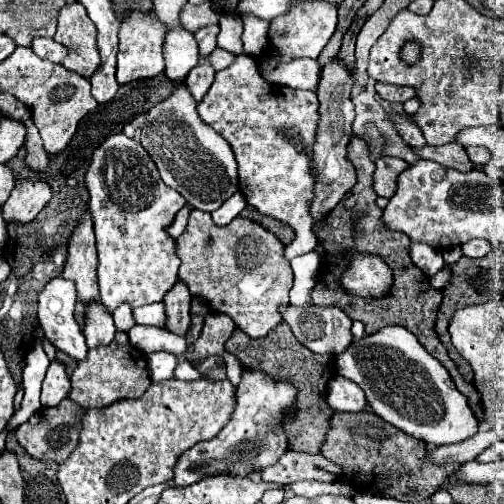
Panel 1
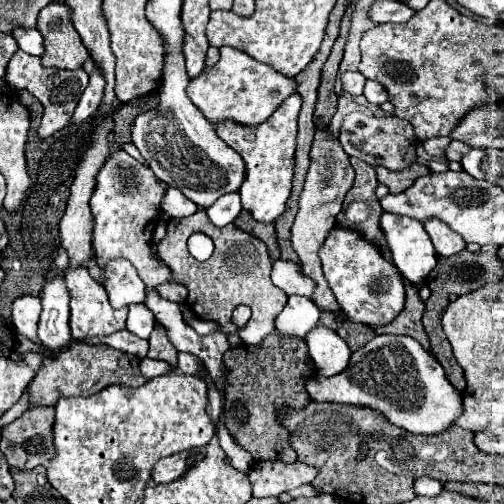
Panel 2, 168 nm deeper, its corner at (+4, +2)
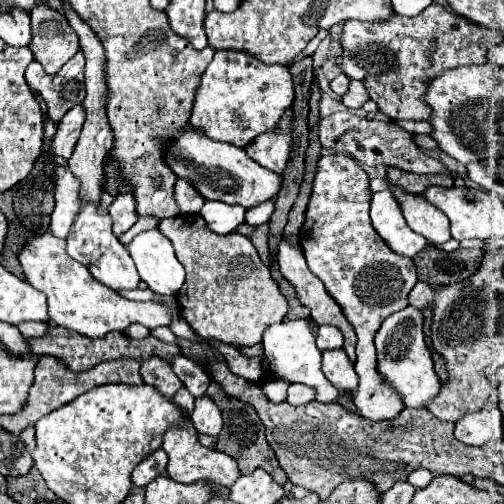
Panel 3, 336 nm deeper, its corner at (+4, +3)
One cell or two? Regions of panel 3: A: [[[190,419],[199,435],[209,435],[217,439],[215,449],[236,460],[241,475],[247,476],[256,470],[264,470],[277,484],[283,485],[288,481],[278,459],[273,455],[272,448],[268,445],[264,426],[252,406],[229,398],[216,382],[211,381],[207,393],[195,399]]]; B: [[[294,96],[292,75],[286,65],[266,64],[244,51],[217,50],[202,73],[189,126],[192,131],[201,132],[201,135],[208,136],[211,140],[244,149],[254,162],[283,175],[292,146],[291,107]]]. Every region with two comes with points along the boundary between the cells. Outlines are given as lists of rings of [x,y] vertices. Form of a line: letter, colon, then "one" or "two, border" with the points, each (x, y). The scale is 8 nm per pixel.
A: two, border (206, 393), (219, 409), (222, 419), (222, 426), (217, 437)
B: two, border (290, 109), (282, 116), (278, 125), (273, 130), (258, 135), (242, 148)

